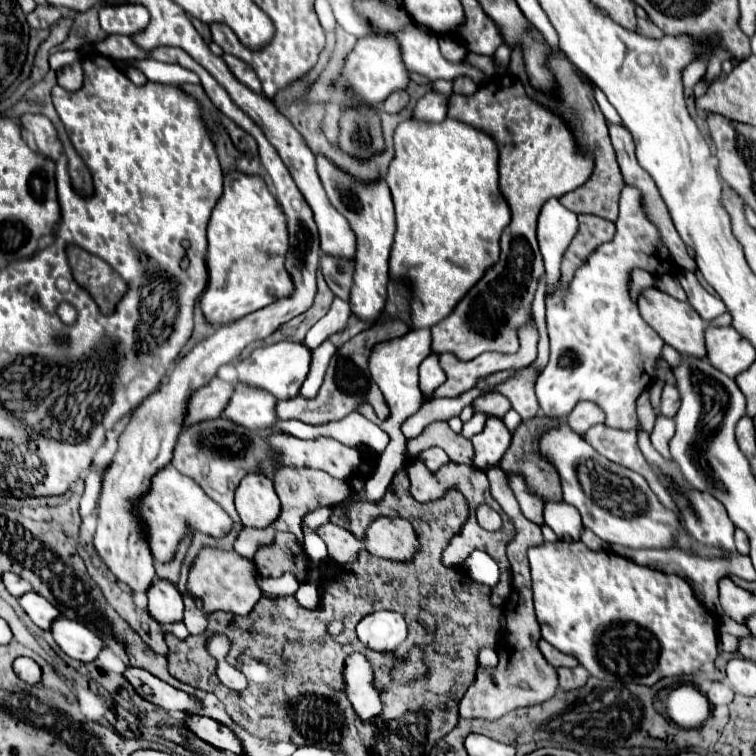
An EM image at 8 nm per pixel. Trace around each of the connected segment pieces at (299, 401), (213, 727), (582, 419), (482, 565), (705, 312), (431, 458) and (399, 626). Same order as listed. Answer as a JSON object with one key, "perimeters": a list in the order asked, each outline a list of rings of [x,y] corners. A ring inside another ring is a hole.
{"perimeters":[[[[380,316],[380,320],[374,326],[362,330],[360,334],[356,334],[352,340],[348,340],[346,344],[342,344],[336,350],[336,354],[332,356],[332,360],[328,364],[328,370],[326,370],[326,376],[324,376],[324,382],[320,386],[318,396],[314,400],[304,400],[302,396],[294,396],[290,400],[278,402],[278,406],[276,406],[278,418],[282,418],[282,420],[294,418],[294,420],[302,420],[306,424],[328,424],[332,420],[346,418],[350,412],[356,412],[360,404],[370,404],[380,420],[388,418],[388,406],[382,398],[382,392],[376,386],[376,382],[372,380],[372,376],[368,374],[368,350],[372,348],[372,344],[376,340],[394,338],[394,336],[406,334],[408,330],[410,328],[406,322]]],[[[186,714],[184,724],[188,726],[188,730],[192,730],[204,742],[208,742],[208,744],[212,744],[216,748],[230,750],[234,754],[242,754],[240,740],[224,724],[220,724],[220,722],[212,720],[212,718],[200,716],[200,714]]],[[[586,402],[586,404],[576,404],[572,414],[566,418],[566,422],[570,424],[570,428],[578,434],[584,434],[584,430],[604,422],[604,412],[592,404],[592,402]]],[[[474,550],[464,562],[469,577],[482,585],[494,587],[499,580],[500,570],[498,565],[488,554]]],[[[690,270],[681,271],[678,278],[686,292],[686,296],[688,296],[688,303],[694,306],[694,310],[696,310],[706,322],[710,322],[712,318],[716,318],[716,316],[720,316],[722,312],[726,312],[724,302],[722,302],[720,298],[712,296],[710,292],[706,292],[694,272],[690,272]]],[[[428,448],[428,450],[424,450],[422,454],[418,454],[418,458],[422,458],[430,470],[436,470],[438,466],[450,462],[448,454],[446,454],[442,448]]],[[[393,611],[372,612],[358,624],[360,642],[378,652],[396,650],[408,636],[408,624],[404,616]]]]}

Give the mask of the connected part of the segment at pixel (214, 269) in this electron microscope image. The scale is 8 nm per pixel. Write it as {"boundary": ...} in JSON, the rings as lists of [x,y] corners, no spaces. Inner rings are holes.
{"boundary":[[[230,172],[224,178],[224,192],[212,210],[212,218],[208,224],[208,274],[210,286],[204,292],[200,304],[202,312],[210,322],[232,322],[238,320],[266,304],[288,298],[292,294],[292,278],[288,278],[288,270],[284,270],[284,256],[288,252],[288,220],[280,206],[280,202],[270,192],[266,180],[262,176],[252,176],[244,172]]]}

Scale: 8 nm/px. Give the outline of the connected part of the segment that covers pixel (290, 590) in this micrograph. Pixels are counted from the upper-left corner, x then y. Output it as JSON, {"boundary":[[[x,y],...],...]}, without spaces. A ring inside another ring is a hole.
{"boundary":[[[256,574],[256,582],[260,582],[260,592],[266,598],[280,598],[280,596],[290,596],[298,590],[302,582],[298,582],[292,574],[284,574],[280,578],[264,578]]]}

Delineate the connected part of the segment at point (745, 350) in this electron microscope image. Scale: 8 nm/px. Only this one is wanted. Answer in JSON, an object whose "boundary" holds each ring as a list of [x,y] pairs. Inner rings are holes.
{"boundary":[[[734,326],[706,328],[706,358],[714,368],[736,378],[754,362],[752,344],[742,338]]]}

